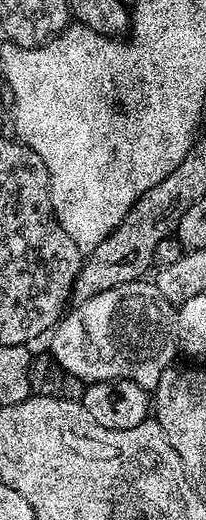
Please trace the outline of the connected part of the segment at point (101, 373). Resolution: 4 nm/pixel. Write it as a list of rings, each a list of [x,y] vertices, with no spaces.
[[[146,282],[125,283],[71,306],[49,336],[49,354],[87,384],[127,379],[153,392],[180,355],[178,316],[175,304],[167,301],[157,285]]]

